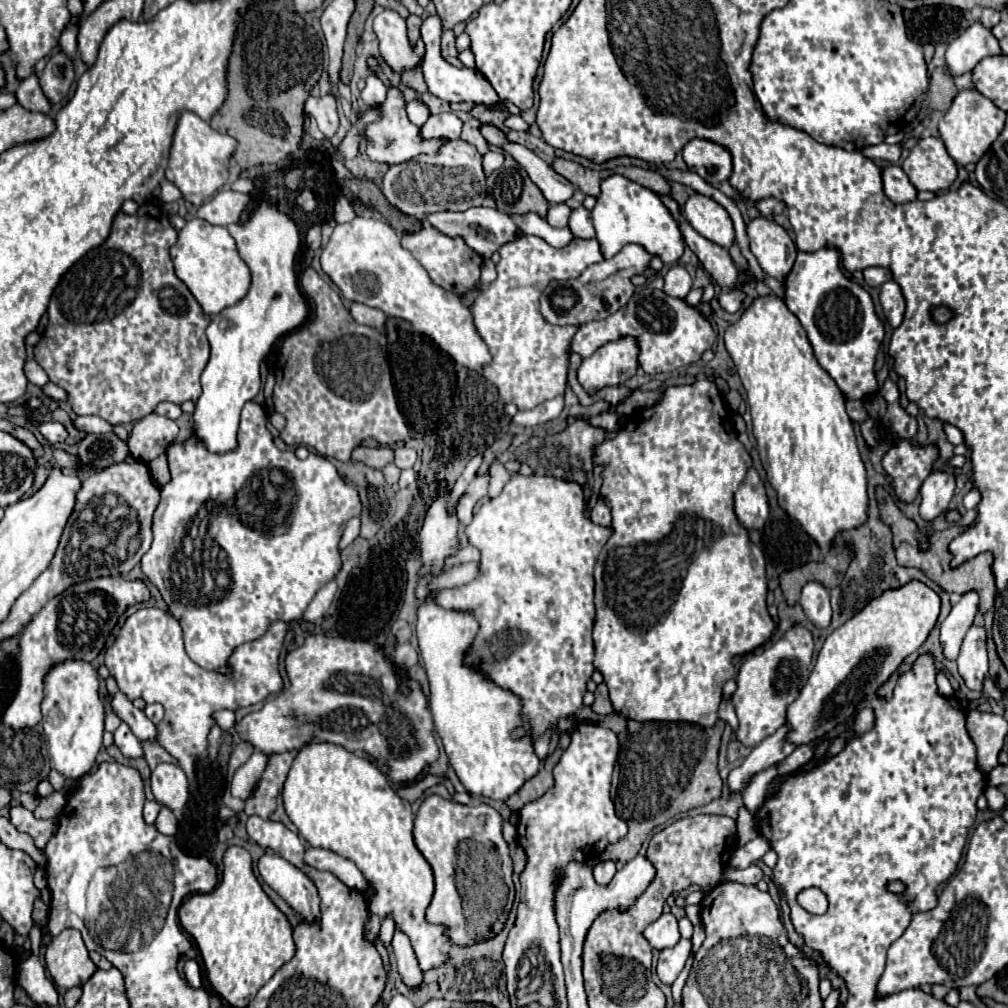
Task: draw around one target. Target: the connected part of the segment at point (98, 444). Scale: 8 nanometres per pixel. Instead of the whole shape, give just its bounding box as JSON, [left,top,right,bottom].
[78,434,128,468]

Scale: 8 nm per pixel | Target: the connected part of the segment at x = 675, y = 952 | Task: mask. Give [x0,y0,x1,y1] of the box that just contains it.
[656,938,692,986]

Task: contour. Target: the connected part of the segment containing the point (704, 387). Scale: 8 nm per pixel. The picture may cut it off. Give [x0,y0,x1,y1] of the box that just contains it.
[594,374,774,726]

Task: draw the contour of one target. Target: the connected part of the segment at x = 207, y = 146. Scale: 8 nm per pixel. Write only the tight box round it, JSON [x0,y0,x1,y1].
[166,112,236,204]

